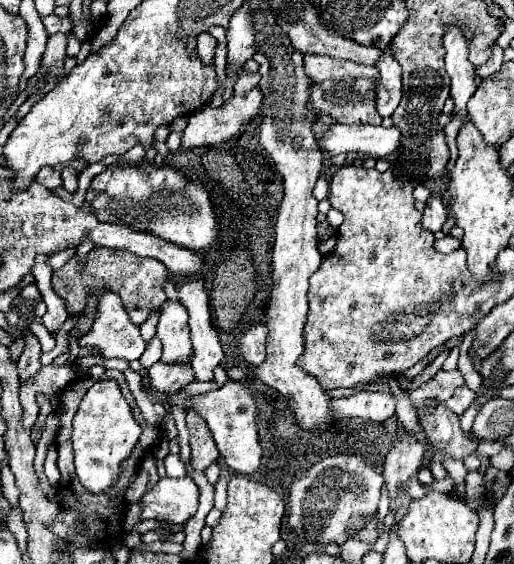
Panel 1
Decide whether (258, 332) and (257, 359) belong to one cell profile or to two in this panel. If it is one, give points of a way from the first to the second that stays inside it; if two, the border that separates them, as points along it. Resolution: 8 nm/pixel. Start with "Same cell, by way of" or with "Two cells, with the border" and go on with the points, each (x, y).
Same cell, by way of (253, 347)

